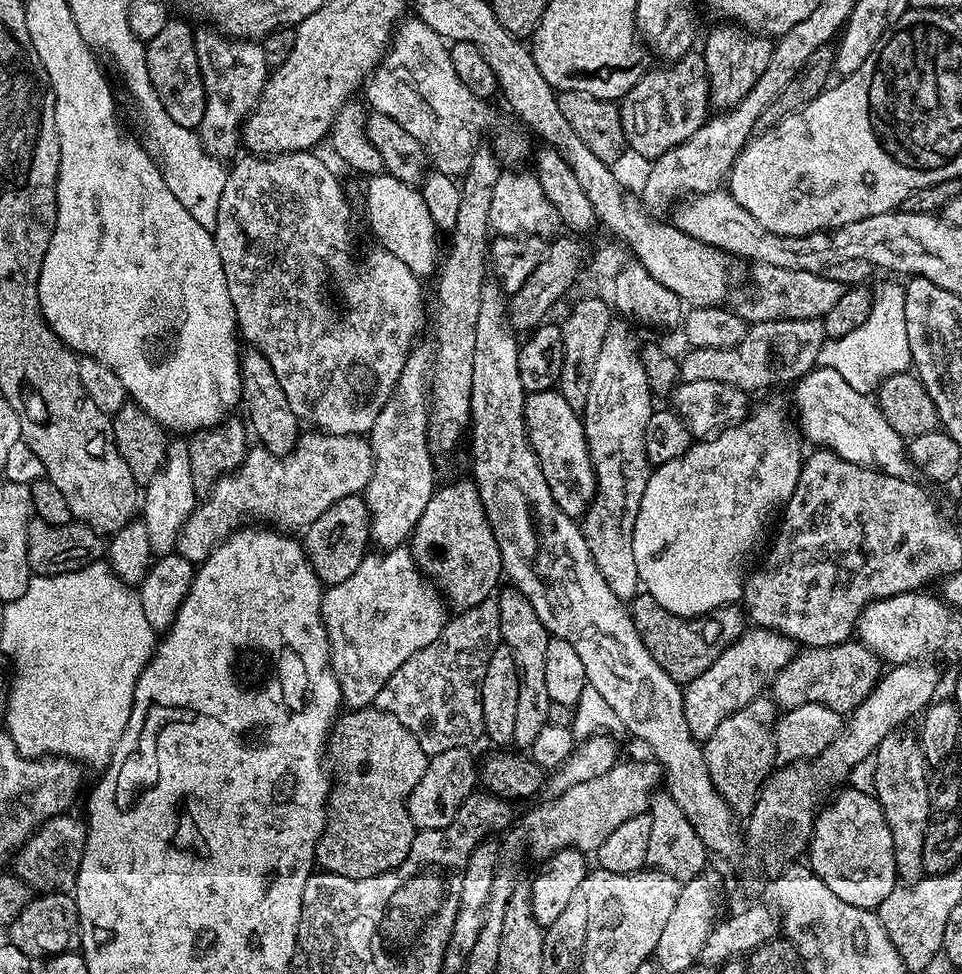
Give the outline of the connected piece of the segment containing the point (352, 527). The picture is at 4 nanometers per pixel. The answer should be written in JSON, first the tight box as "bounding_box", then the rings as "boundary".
{"bounding_box":[302,495,370,586],"boundary":[[[363,495],[334,502],[334,506],[326,510],[326,514],[314,518],[314,522],[310,522],[310,526],[303,529],[302,543],[306,558],[321,585],[331,586],[338,582],[346,582],[346,578],[350,578],[350,574],[358,570],[370,548],[370,521]]]}

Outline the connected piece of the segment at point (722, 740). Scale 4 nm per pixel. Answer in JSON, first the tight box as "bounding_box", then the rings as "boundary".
{"bounding_box":[703,699,777,814],"boundary":[[[754,699],[719,722],[718,728],[703,741],[706,770],[710,770],[710,778],[718,794],[737,814],[747,814],[754,810],[760,789],[774,771],[776,751],[771,727],[777,715],[777,705],[771,699]]]}

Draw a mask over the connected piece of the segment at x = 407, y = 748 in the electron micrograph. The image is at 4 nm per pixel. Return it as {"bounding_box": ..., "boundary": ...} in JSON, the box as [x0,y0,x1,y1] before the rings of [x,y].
{"bounding_box":[316,708,430,880],"boundary":[[[353,708],[345,711],[328,733],[326,756],[330,761],[330,787],[324,832],[316,843],[316,862],[323,871],[361,880],[392,872],[410,854],[418,829],[410,818],[408,799],[418,786],[418,778],[426,774],[430,757],[418,746],[418,738],[381,708]]]}

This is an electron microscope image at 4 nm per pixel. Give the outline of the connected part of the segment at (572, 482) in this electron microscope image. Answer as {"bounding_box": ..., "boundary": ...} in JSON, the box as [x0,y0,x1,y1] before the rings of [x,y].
{"bounding_box":[524,390,596,517],"boundary":[[[558,390],[533,392],[524,402],[524,428],[554,502],[568,516],[583,517],[596,496],[596,475],[586,446],[583,419]]]}

